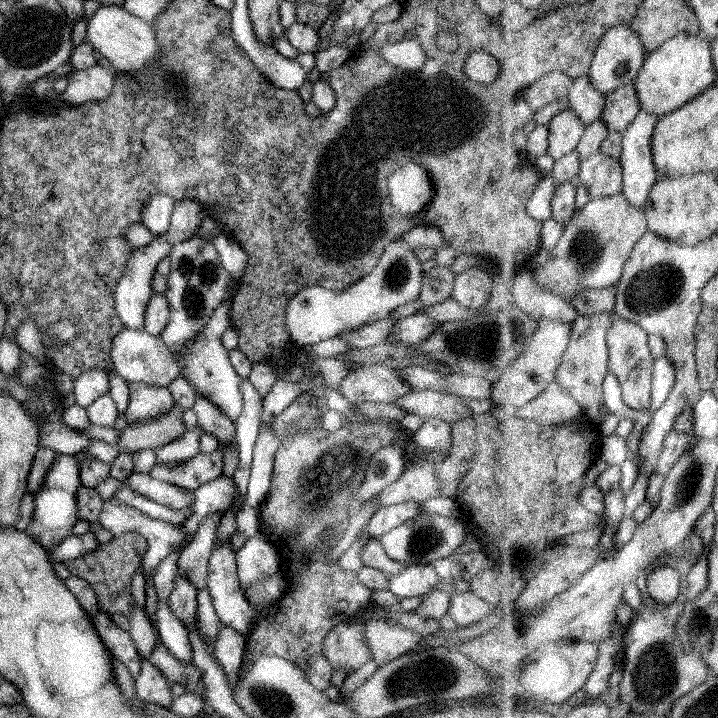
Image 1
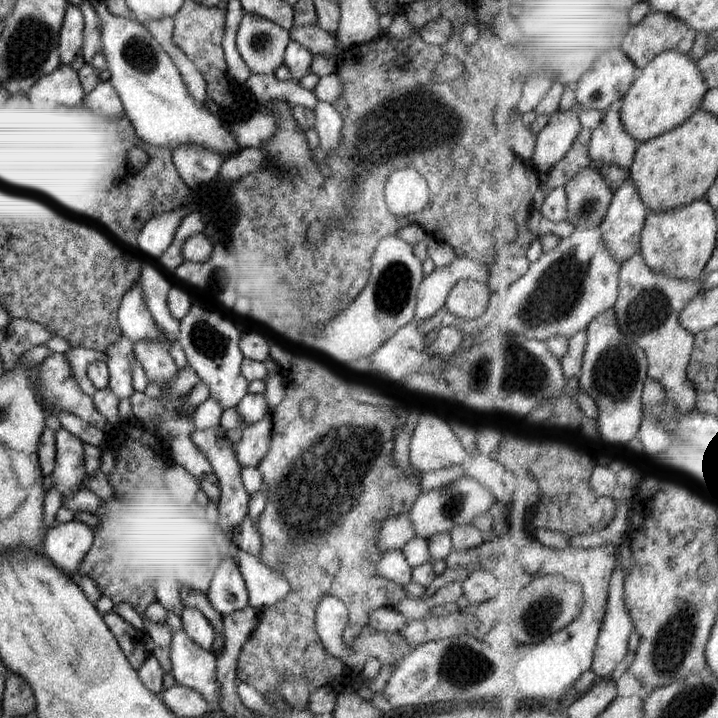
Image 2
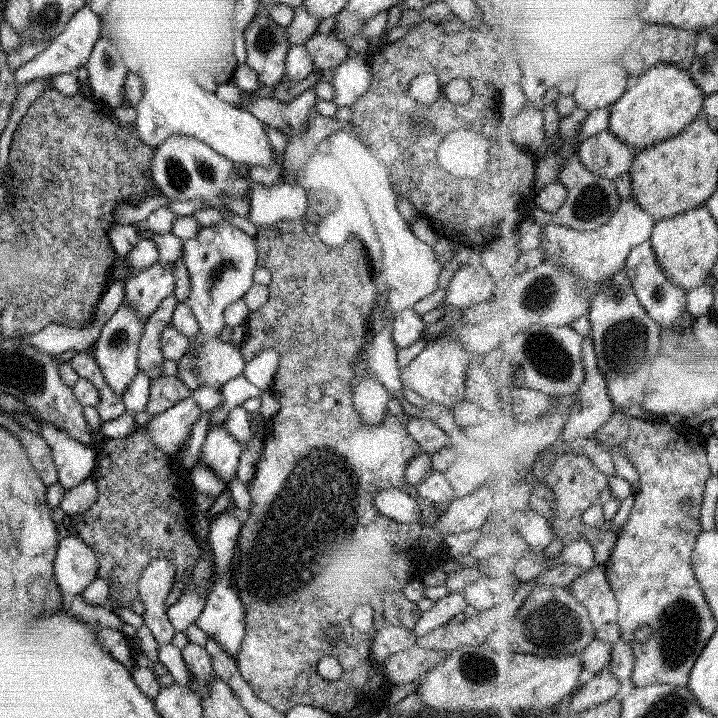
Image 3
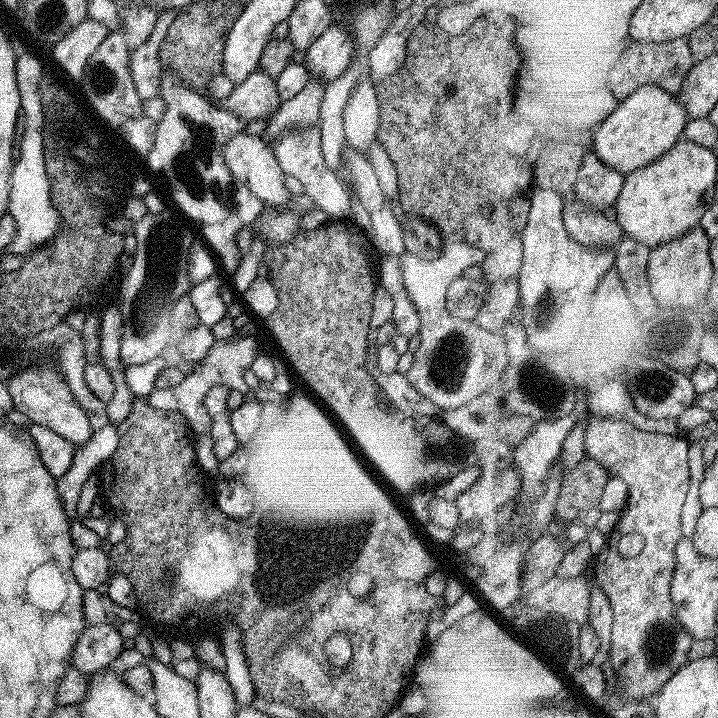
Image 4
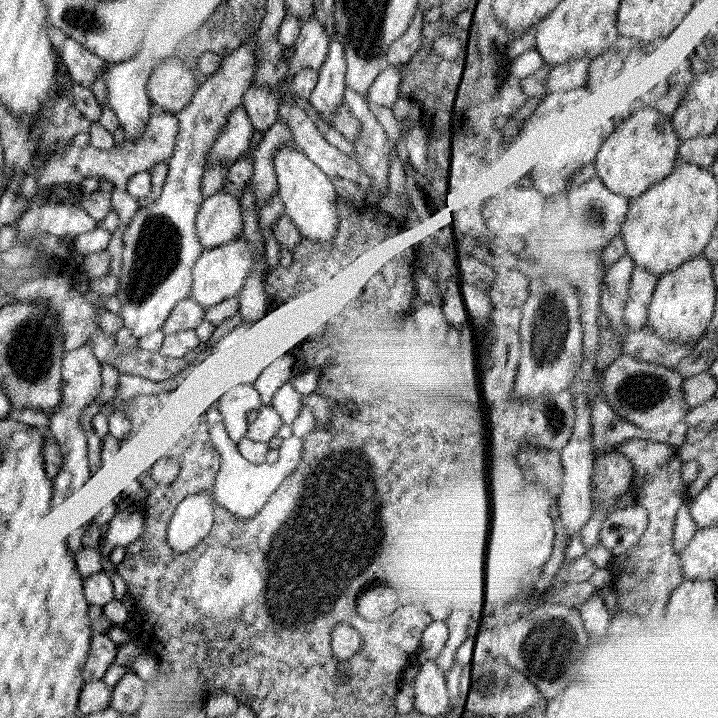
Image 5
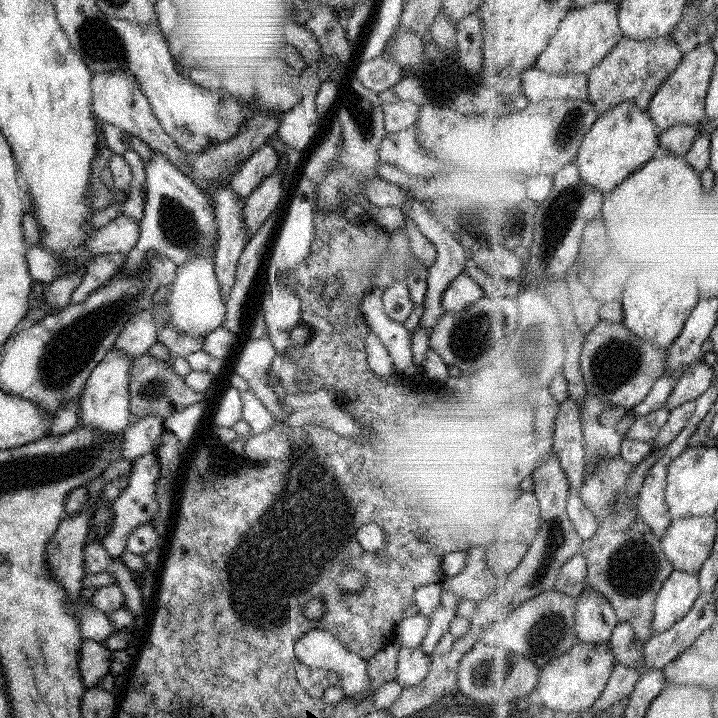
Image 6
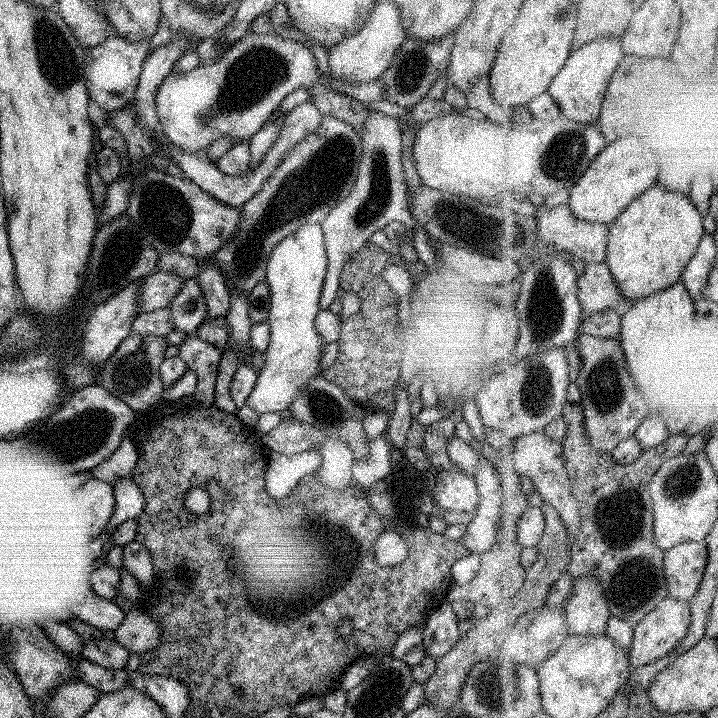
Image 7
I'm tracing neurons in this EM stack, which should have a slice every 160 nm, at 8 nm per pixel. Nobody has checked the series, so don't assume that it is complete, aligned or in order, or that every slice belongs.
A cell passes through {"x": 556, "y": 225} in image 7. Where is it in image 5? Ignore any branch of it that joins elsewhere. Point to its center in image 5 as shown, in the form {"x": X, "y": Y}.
{"x": 615, "y": 291}

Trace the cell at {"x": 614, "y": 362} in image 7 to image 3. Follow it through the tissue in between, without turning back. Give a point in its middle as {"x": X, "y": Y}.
{"x": 674, "y": 392}

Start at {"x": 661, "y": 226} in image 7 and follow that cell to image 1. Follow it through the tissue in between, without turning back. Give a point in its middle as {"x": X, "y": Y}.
{"x": 698, "y": 140}

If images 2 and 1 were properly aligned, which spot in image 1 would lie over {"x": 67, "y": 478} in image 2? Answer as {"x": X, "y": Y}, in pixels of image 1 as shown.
{"x": 60, "y": 493}

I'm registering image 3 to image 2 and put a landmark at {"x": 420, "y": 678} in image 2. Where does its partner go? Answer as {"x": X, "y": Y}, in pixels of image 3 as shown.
{"x": 417, "y": 686}

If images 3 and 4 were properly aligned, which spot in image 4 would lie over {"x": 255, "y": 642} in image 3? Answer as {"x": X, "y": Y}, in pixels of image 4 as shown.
{"x": 262, "y": 636}

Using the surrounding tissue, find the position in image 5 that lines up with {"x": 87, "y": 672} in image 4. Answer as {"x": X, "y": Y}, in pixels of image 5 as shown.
{"x": 94, "y": 684}

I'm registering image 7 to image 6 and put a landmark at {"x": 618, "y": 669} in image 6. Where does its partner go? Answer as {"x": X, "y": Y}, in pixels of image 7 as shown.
{"x": 623, "y": 682}

